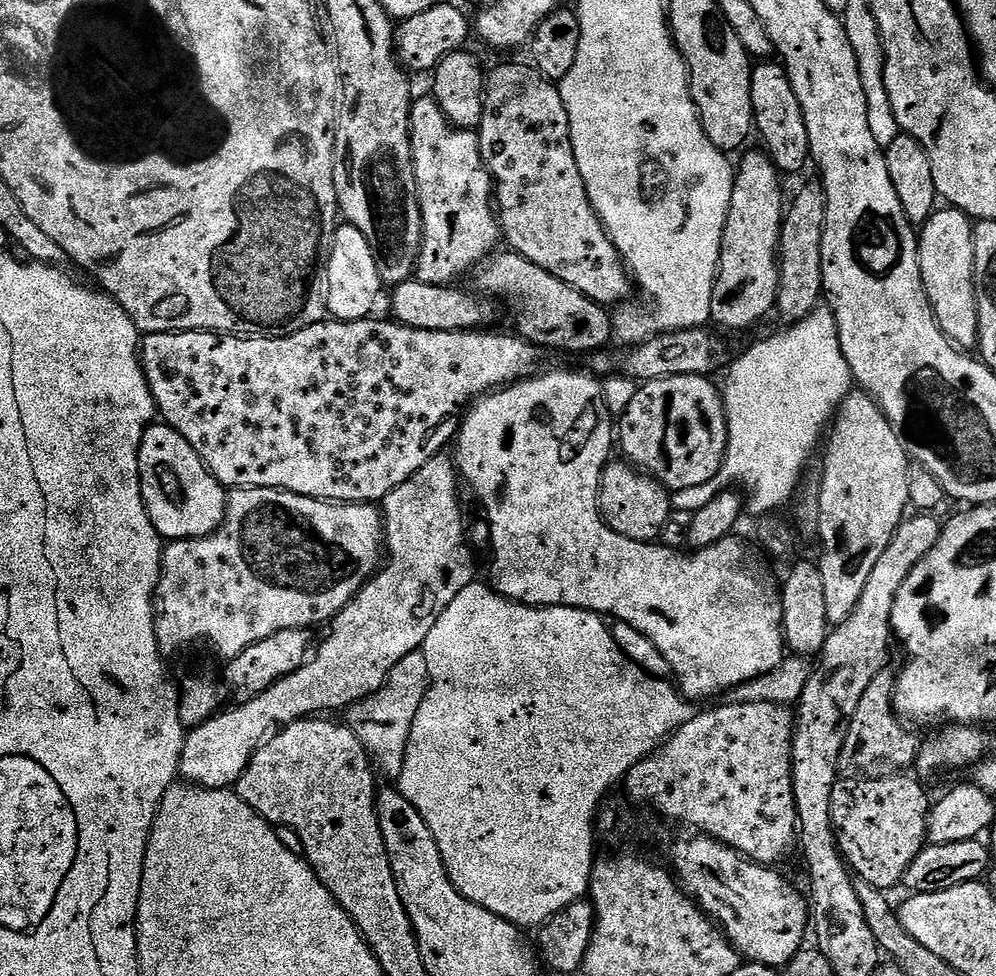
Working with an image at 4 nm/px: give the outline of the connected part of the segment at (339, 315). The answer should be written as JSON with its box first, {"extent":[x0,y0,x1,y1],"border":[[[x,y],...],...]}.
{"extent":[326,223,382,321],"border":[[[343,223],[336,229],[330,246],[330,260],[326,262],[327,277],[334,282],[334,292],[328,296],[328,310],[333,319],[360,321],[369,319],[382,291],[377,263],[374,262],[373,251],[363,237],[362,232],[349,223]]]}

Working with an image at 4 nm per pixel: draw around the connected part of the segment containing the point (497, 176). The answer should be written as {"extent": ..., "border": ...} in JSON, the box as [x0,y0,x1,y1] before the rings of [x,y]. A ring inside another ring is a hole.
{"extent":[478,64,634,304],"border":[[[504,64],[487,73],[484,81],[484,109],[478,129],[480,154],[494,185],[494,207],[507,247],[542,270],[554,274],[566,286],[578,290],[596,304],[620,304],[631,292],[634,281],[624,267],[620,251],[588,201],[586,186],[574,158],[570,118],[559,87],[524,64]]]}

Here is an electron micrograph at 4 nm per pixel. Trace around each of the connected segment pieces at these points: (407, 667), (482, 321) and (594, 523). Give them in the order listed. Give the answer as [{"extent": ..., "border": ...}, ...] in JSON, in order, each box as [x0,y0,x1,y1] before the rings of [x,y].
[{"extent":[343,650,429,782],"border":[[[423,650],[411,652],[390,670],[385,684],[376,693],[350,705],[343,713],[343,723],[347,724],[362,742],[375,771],[383,779],[385,776],[392,782],[399,781],[406,762],[406,746],[410,742],[410,732],[414,730],[414,718],[418,715],[418,706],[422,706],[422,698],[429,683],[426,654]]]},{"extent":[391,278,497,332],"border":[[[413,278],[405,284],[395,285],[391,292],[393,312],[391,315],[395,323],[404,324],[407,328],[431,332],[470,332],[487,329],[496,320],[497,305],[491,299],[459,292],[456,286],[424,284],[421,280]]]},{"extent":[454,371,786,702],"border":[[[587,371],[584,372],[548,372],[529,376],[526,380],[518,380],[514,384],[507,385],[495,392],[489,392],[486,396],[481,396],[467,409],[468,417],[464,420],[464,425],[460,428],[460,437],[456,440],[456,456],[454,455],[454,464],[458,469],[459,475],[469,484],[470,487],[476,491],[476,496],[480,499],[480,504],[484,507],[484,512],[488,515],[488,528],[492,531],[492,548],[496,551],[496,561],[492,564],[492,580],[497,592],[504,596],[507,600],[513,600],[515,604],[529,604],[532,608],[554,608],[556,606],[566,606],[567,608],[581,608],[587,612],[596,612],[598,615],[611,618],[613,616],[616,620],[621,620],[624,624],[629,624],[636,632],[641,632],[643,639],[647,643],[658,646],[658,650],[662,654],[662,658],[666,658],[666,662],[672,668],[672,676],[674,677],[675,687],[678,689],[685,701],[692,702],[692,700],[712,700],[715,696],[731,693],[733,688],[742,686],[746,682],[750,682],[754,678],[758,678],[762,674],[770,674],[774,669],[780,667],[786,659],[786,643],[783,628],[783,598],[781,596],[781,585],[772,577],[772,572],[766,565],[760,561],[760,556],[752,548],[747,548],[742,541],[737,538],[729,538],[720,540],[717,544],[711,544],[708,548],[697,548],[689,551],[689,556],[684,552],[675,552],[672,548],[663,548],[663,543],[649,542],[647,540],[631,540],[622,534],[618,534],[600,515],[600,476],[604,473],[604,467],[610,462],[610,457],[614,452],[614,416],[608,410],[608,401],[604,399],[604,385],[599,379],[590,375]]]}]

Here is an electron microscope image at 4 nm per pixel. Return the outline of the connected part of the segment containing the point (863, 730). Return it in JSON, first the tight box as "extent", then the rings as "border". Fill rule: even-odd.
{"extent":[840,670,921,778],"border":[[[892,670],[879,672],[866,686],[866,694],[862,694],[858,702],[858,710],[854,710],[854,722],[850,722],[850,730],[846,734],[846,742],[840,755],[840,776],[856,778],[868,774],[871,768],[879,764],[889,764],[892,770],[908,770],[915,765],[920,754],[921,741],[916,740],[912,732],[907,732],[905,725],[896,714],[892,699],[896,693],[897,673]]]}

